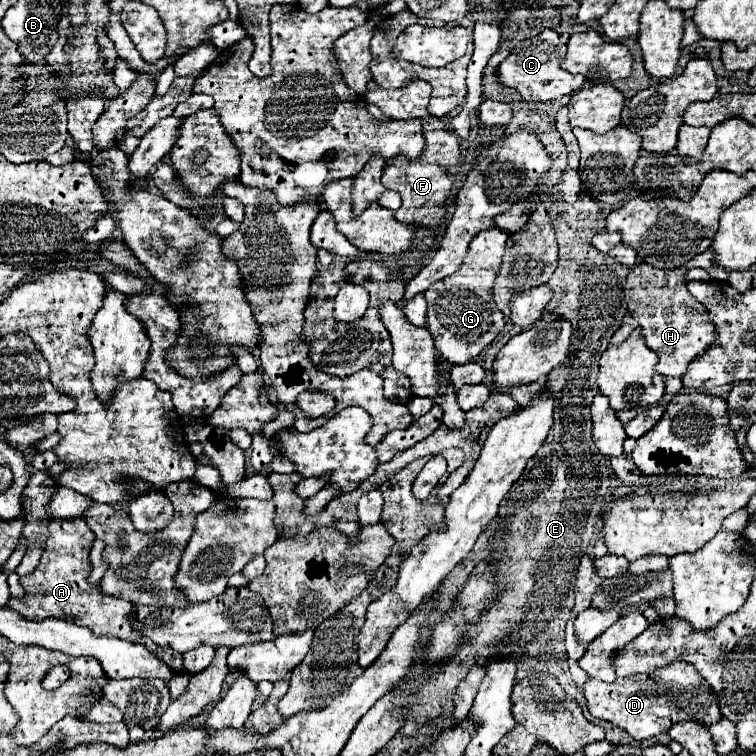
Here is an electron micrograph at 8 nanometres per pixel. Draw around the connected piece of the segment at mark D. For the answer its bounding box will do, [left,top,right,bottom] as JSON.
[583,660,721,740]

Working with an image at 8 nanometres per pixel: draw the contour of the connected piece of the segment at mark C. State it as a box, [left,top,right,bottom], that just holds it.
[497,30,585,102]

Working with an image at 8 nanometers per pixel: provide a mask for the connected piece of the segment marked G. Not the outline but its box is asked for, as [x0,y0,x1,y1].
[427,228,507,364]

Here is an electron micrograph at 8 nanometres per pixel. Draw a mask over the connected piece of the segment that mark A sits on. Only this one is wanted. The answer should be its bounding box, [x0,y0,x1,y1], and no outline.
[7,518,153,650]

